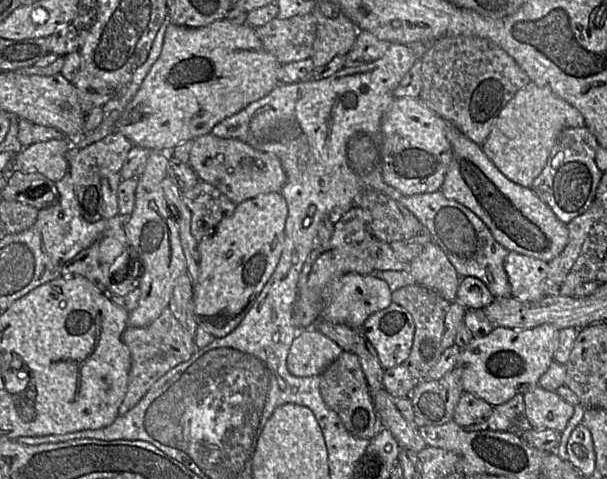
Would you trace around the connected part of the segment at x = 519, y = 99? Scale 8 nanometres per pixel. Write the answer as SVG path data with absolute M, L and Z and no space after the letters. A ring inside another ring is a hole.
M530 82L517 91L500 111L481 147L508 179L530 187L545 167L559 134L566 128L584 125L584 117L578 109L551 90Z

